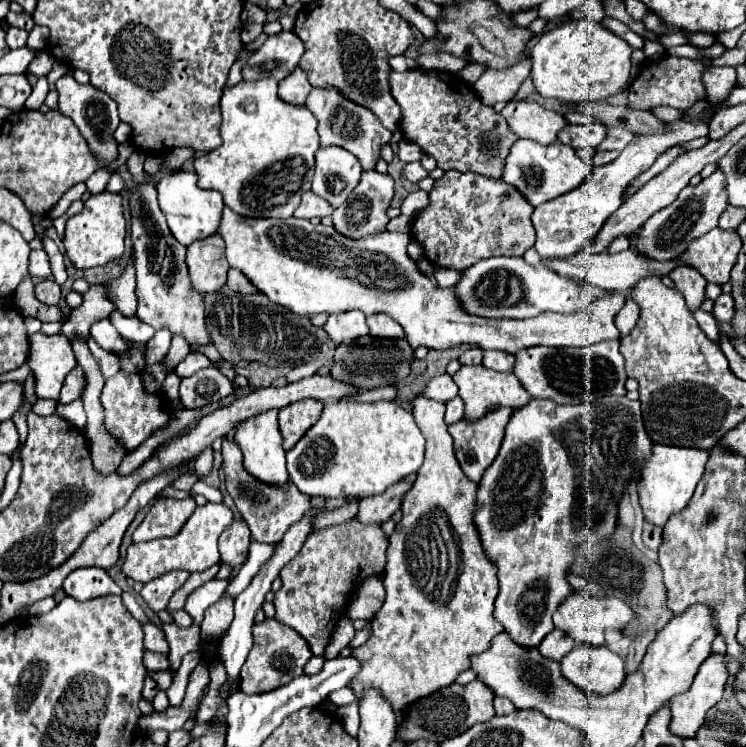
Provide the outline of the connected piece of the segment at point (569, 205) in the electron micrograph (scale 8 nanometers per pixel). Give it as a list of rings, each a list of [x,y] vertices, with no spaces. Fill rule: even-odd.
[[[705,97],[705,101],[697,101],[697,105],[691,105],[689,109],[683,111],[683,121],[663,123],[663,127],[665,127],[663,133],[635,135],[633,141],[621,151],[621,155],[615,161],[595,167],[591,177],[583,185],[579,185],[577,189],[553,199],[553,201],[539,205],[533,211],[533,227],[537,231],[535,249],[541,255],[541,259],[565,259],[565,257],[571,257],[577,251],[581,251],[589,243],[589,239],[593,239],[599,233],[599,229],[603,227],[607,217],[611,217],[611,213],[615,209],[619,209],[619,205],[623,203],[623,193],[629,187],[629,183],[635,177],[639,177],[643,171],[647,171],[661,153],[665,153],[667,149],[671,149],[679,143],[687,143],[697,137],[707,137],[709,127],[707,127],[705,113],[709,113],[711,107],[713,105]]]

